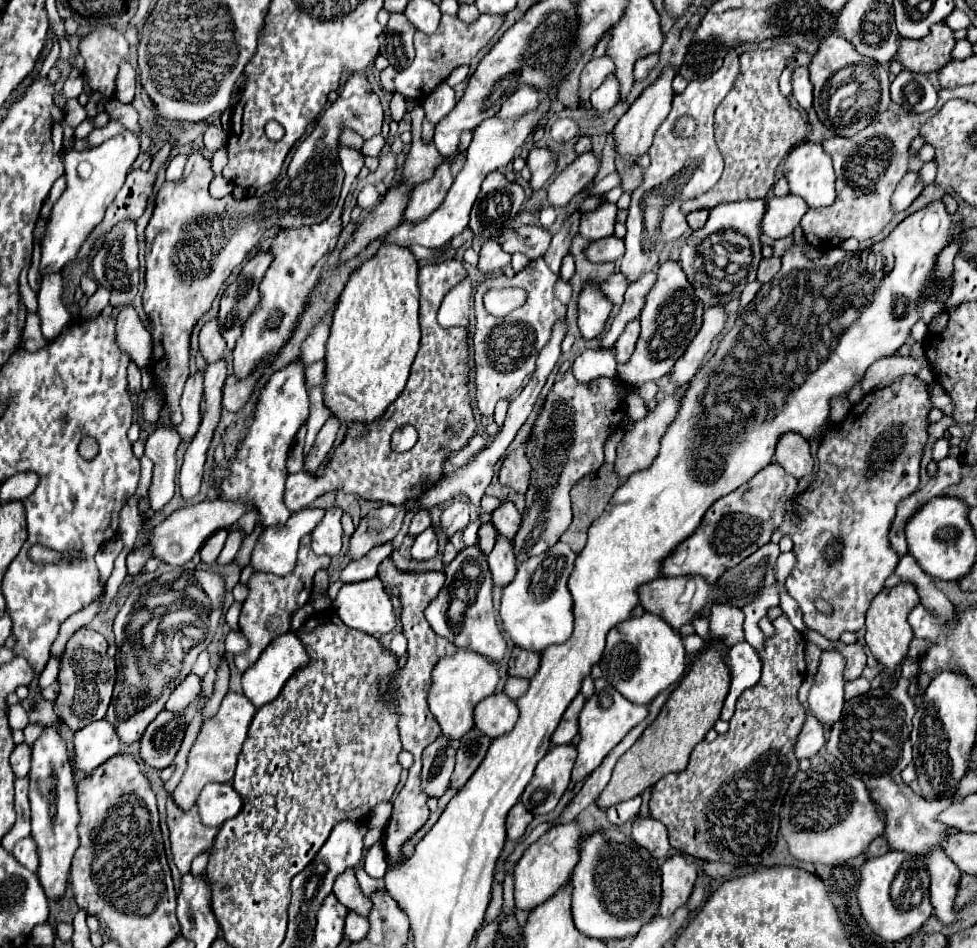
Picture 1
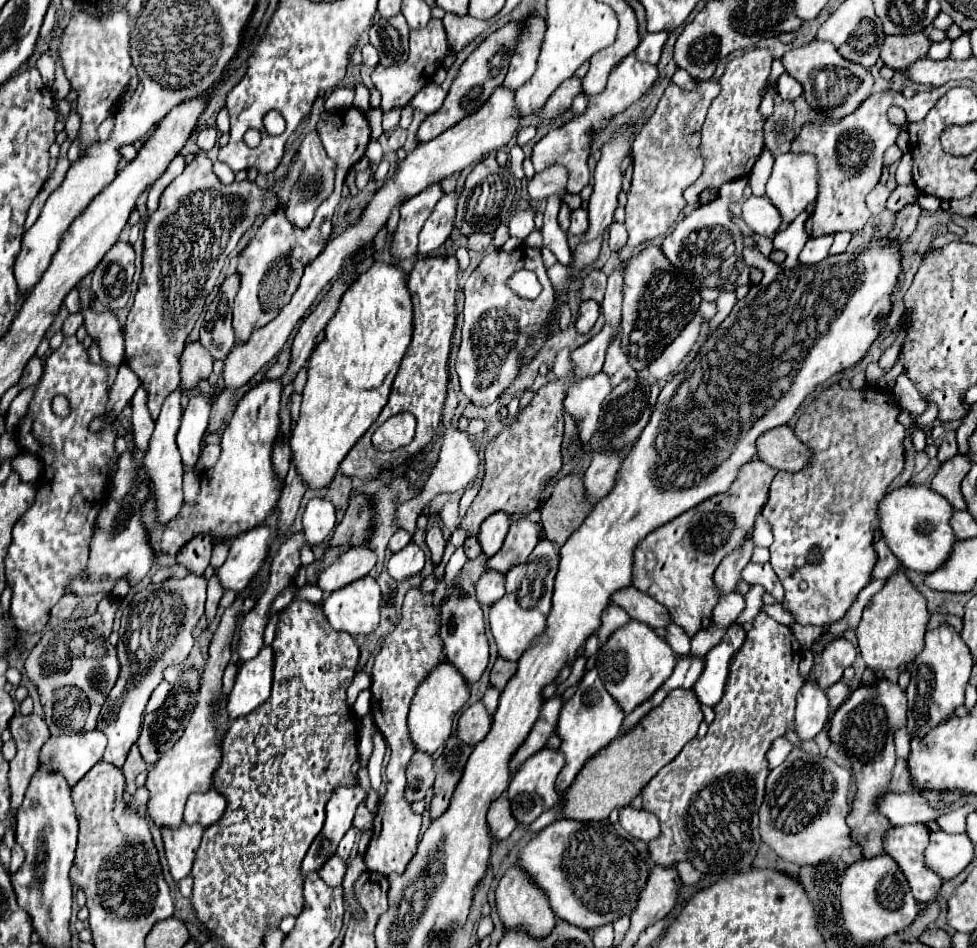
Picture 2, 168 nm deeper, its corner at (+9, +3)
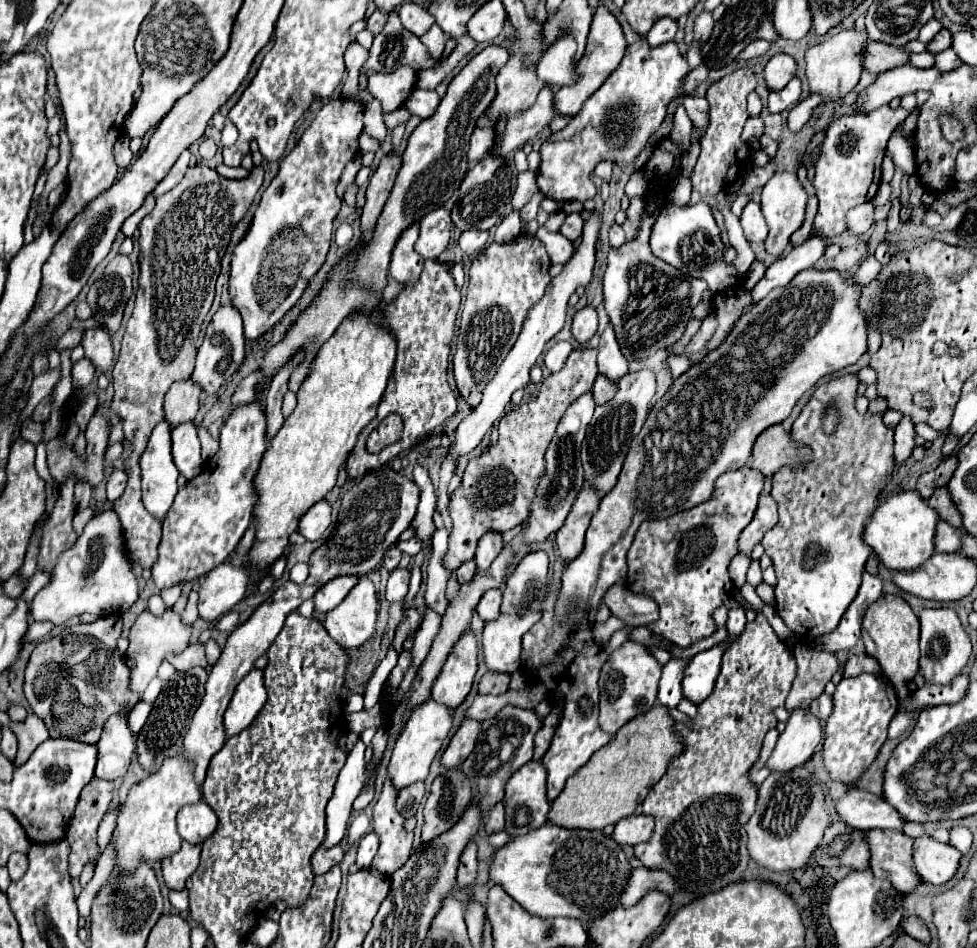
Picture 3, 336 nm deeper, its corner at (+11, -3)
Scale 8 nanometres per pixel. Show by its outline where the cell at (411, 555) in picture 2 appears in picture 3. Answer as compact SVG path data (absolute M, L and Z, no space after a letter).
M397 566L395 570L391 570L389 574L389 580L387 580L387 592L385 592L385 598L389 602L401 602L407 594L407 584L409 584L409 568L401 568Z

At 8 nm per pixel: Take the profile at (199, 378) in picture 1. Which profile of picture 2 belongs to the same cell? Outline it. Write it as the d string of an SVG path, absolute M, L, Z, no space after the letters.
M175 390L173 394L169 394L169 398L165 400L159 418L155 420L155 430L151 434L149 440L149 450L145 452L145 456L141 458L141 466L145 468L147 476L153 482L155 488L155 510L157 510L157 522L159 524L167 524L179 510L183 504L183 490L181 490L181 480L183 480L183 464L181 464L181 456L175 444L175 436L177 436L177 426L181 424L181 392Z

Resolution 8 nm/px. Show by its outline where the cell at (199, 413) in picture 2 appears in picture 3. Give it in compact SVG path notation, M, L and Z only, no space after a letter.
M193 422L179 424L171 432L173 442L173 460L179 472L191 480L201 470L201 452L199 452L199 438L197 438L197 426Z

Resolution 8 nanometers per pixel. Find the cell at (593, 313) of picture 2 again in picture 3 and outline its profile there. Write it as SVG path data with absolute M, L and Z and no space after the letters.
M591 306L581 308L573 318L573 338L577 342L587 342L597 332L597 312Z

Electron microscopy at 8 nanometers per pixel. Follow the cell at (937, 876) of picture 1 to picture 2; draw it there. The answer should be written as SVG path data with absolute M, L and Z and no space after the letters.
M925 824L893 826L885 832L885 854L891 856L905 874L911 894L917 902L927 902L941 888L941 878L933 874L923 860L923 850L929 844L929 828Z

